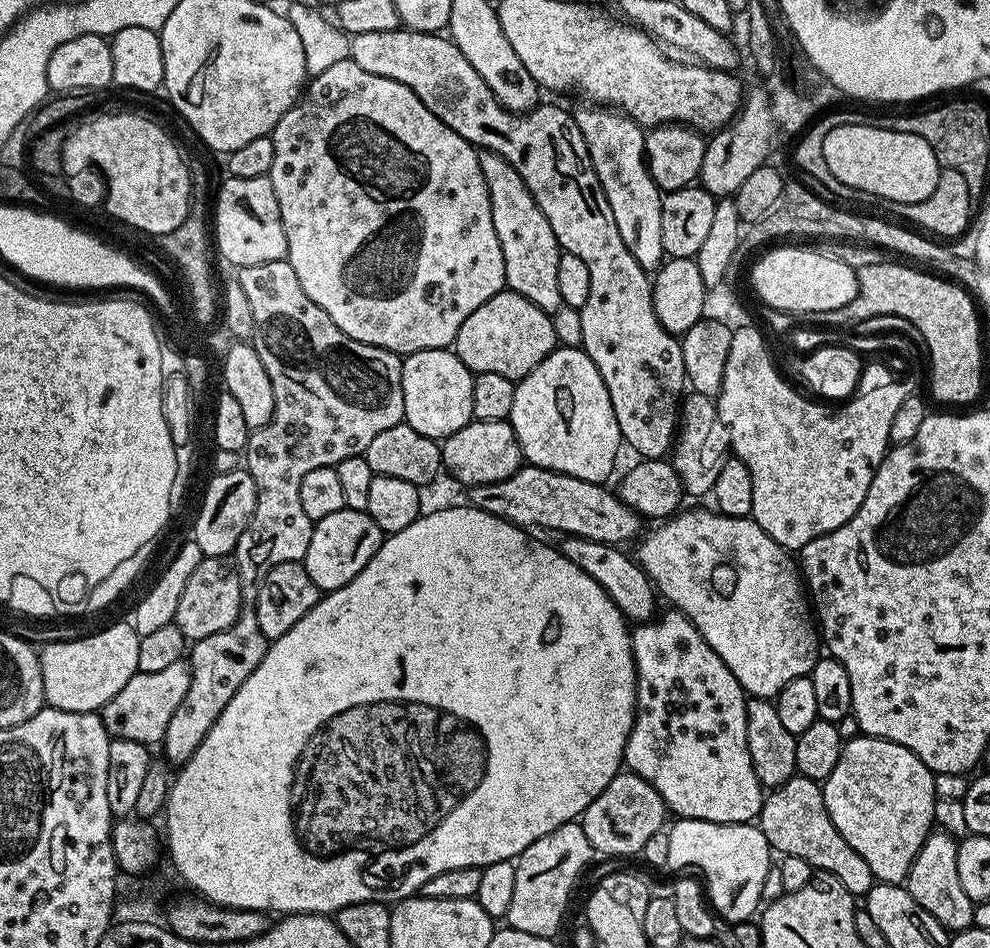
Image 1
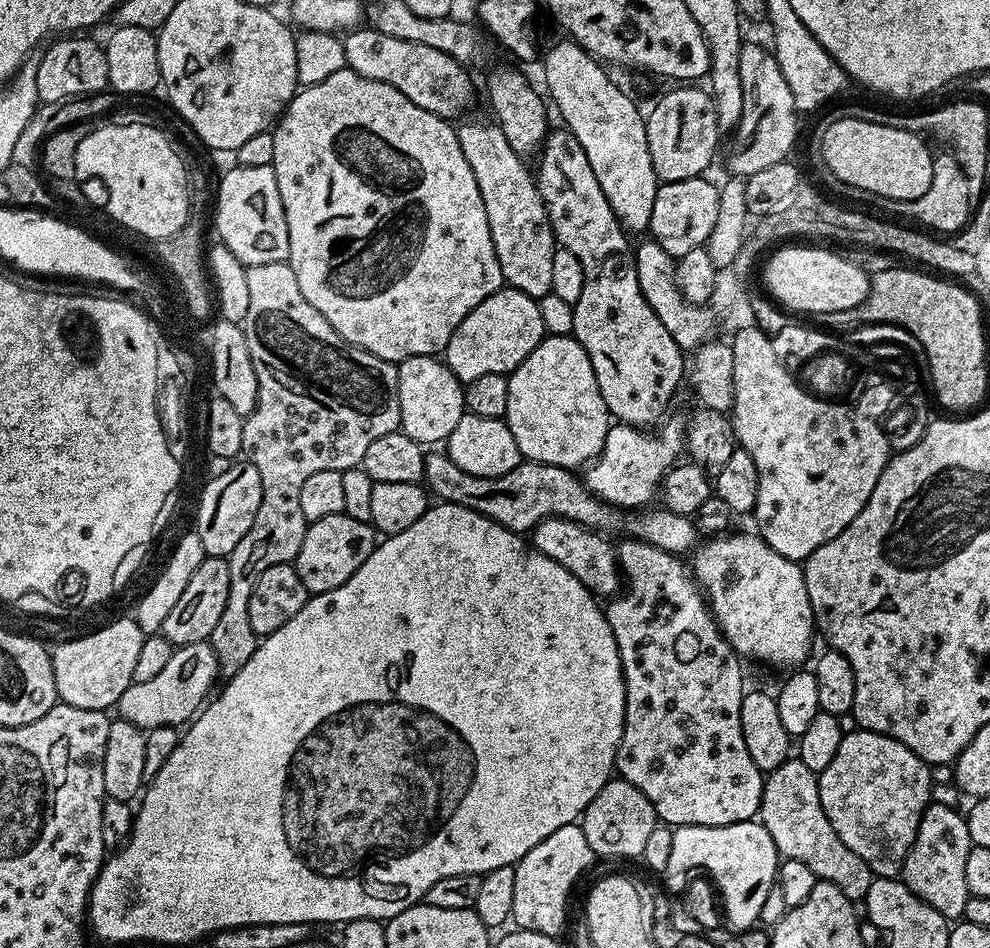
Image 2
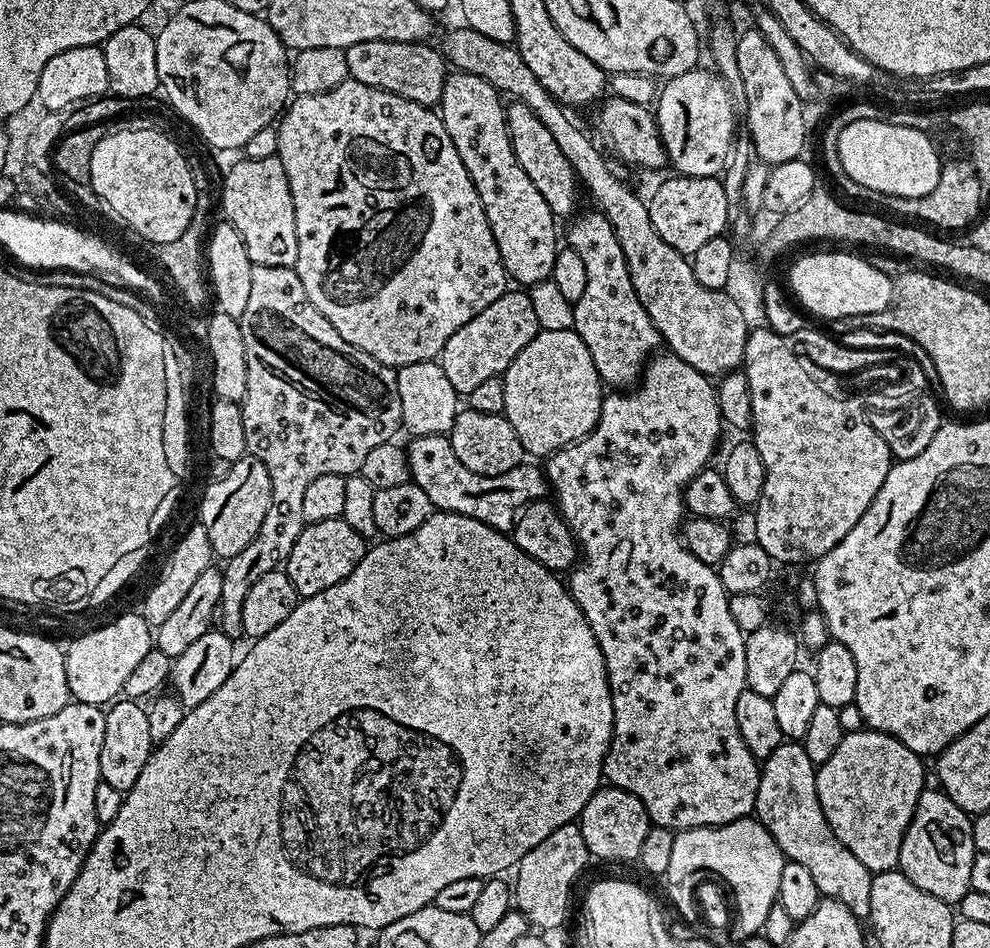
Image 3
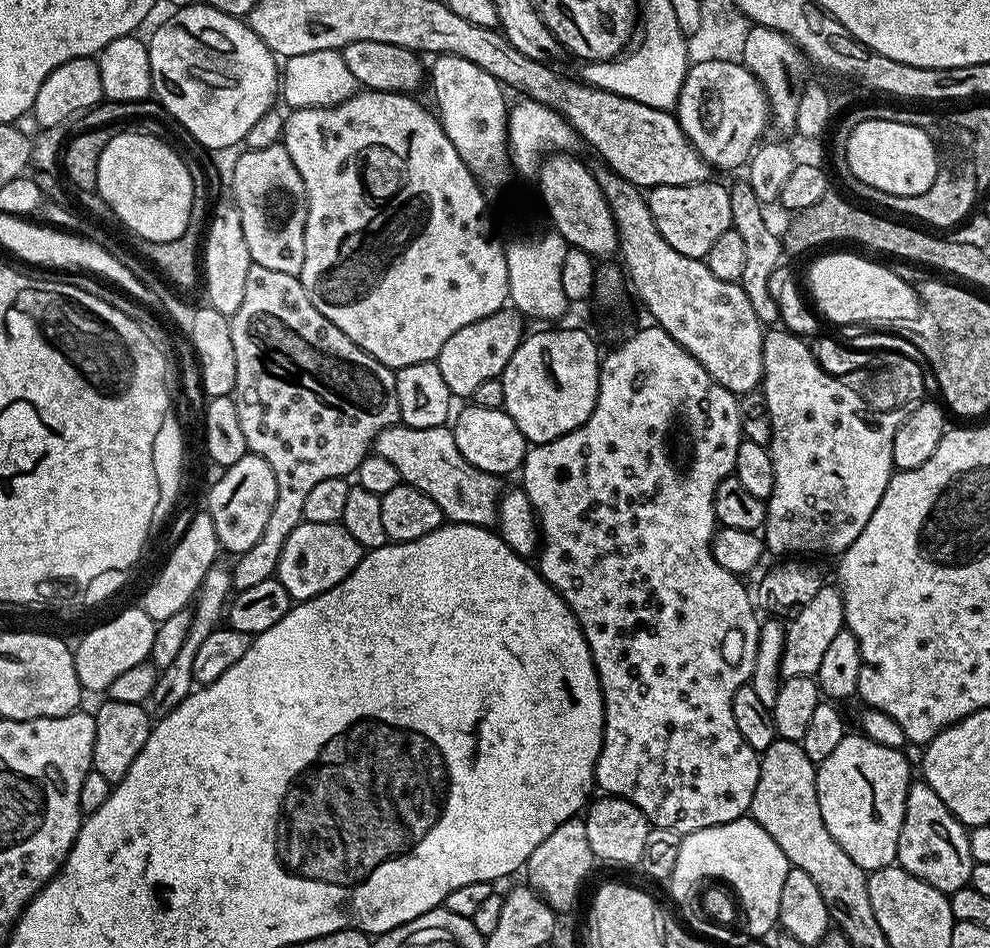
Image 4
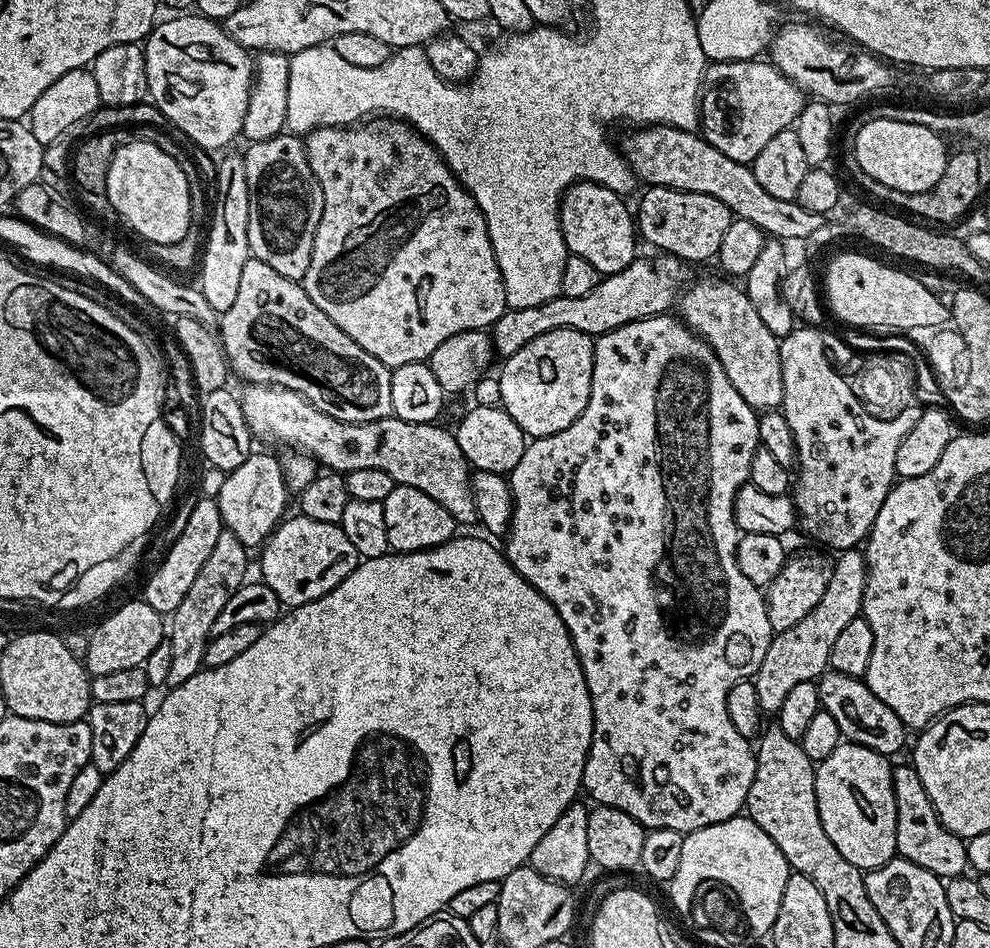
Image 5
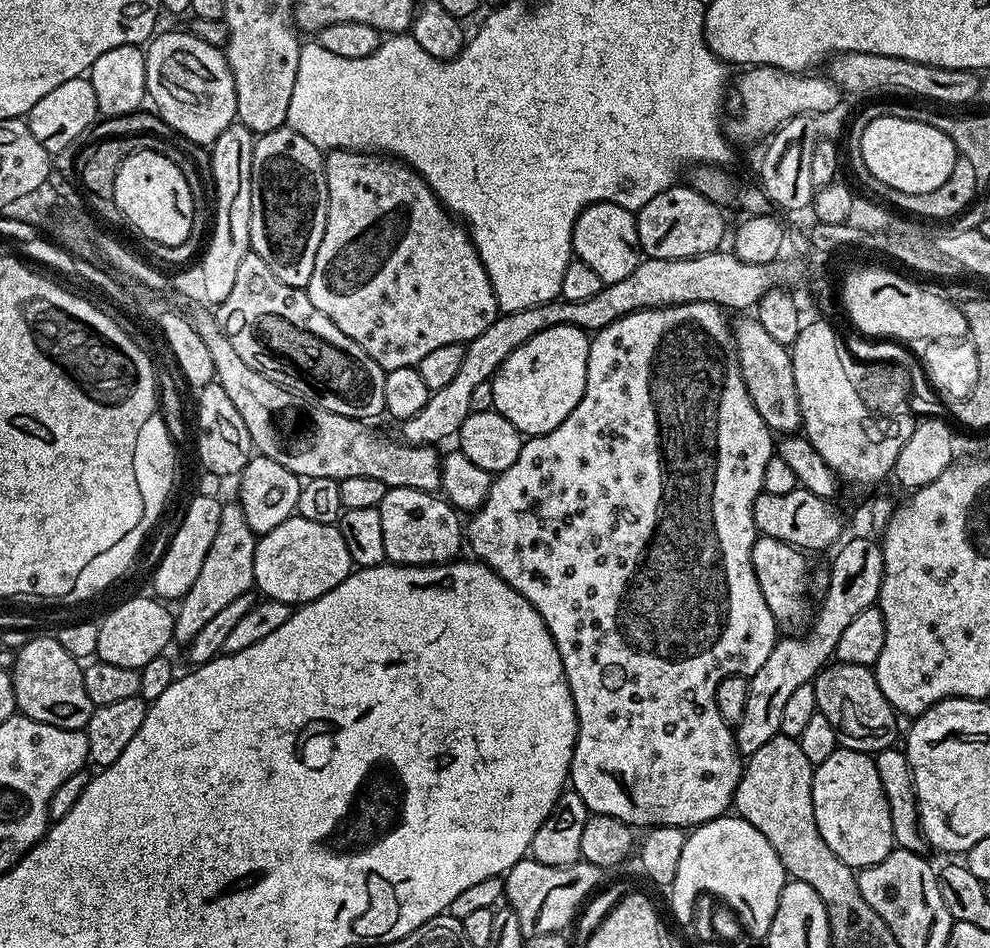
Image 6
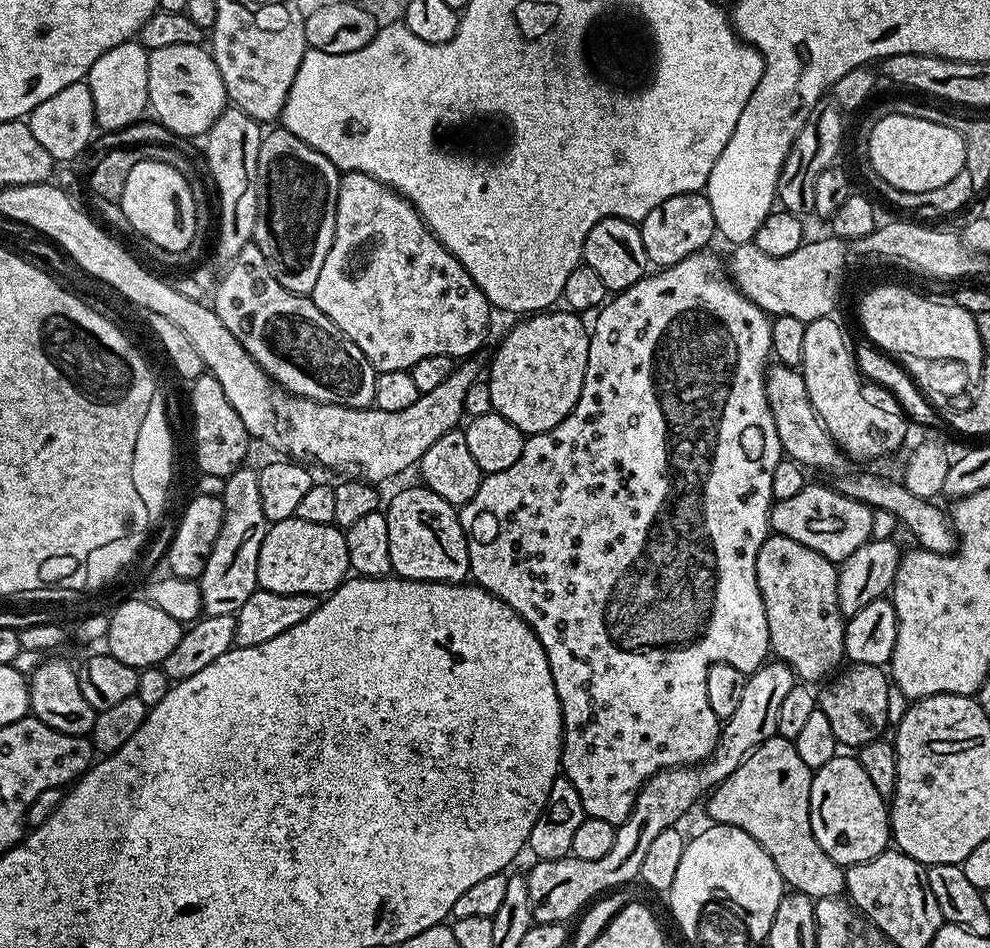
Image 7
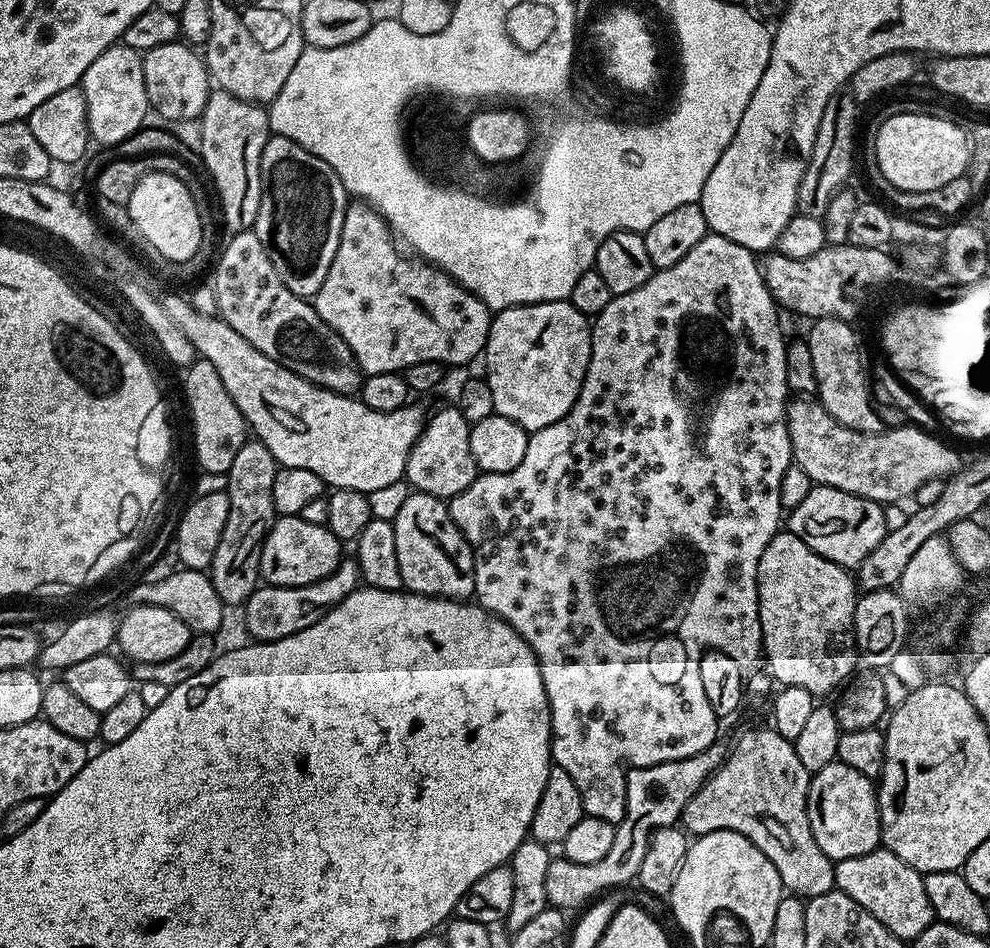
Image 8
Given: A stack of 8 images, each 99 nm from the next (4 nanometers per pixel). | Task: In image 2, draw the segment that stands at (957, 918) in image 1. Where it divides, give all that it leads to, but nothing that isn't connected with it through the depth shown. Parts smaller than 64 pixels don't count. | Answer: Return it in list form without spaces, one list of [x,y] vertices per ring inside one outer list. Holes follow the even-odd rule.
[[[929,803],[922,814],[922,822],[918,826],[918,834],[906,854],[906,862],[902,869],[905,886],[922,902],[934,906],[938,914],[942,914],[949,922],[956,922],[963,917],[968,901],[966,886],[966,858],[974,847],[970,838],[968,821],[960,816],[948,804]]]

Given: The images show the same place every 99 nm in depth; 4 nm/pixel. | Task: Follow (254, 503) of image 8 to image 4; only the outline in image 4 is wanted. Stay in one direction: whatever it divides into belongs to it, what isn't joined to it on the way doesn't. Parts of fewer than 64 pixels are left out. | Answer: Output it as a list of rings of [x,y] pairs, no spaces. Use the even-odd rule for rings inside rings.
[[[214,566],[206,570],[206,578],[202,578],[202,586],[196,591],[196,599],[190,608],[192,621],[186,634],[186,642],[182,642],[182,650],[178,650],[170,666],[159,669],[150,701],[151,711],[157,717],[170,714],[170,710],[177,708],[194,691],[194,657],[202,642],[206,642],[206,638],[210,638],[212,631],[221,623],[234,592],[231,571],[227,567],[220,567]]]

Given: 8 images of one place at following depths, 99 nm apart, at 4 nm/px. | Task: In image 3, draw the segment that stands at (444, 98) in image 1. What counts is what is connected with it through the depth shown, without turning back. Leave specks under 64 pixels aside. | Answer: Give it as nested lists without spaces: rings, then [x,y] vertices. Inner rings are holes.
[[[375,40],[374,42],[358,42],[354,46],[344,49],[344,67],[346,69],[347,75],[353,80],[362,82],[366,86],[374,86],[378,90],[386,90],[387,92],[393,92],[398,94],[402,98],[406,98],[410,102],[418,102],[419,104],[427,104],[429,106],[439,105],[440,99],[442,98],[442,92],[444,90],[444,78],[446,75],[446,60],[444,56],[441,55],[439,51],[434,47],[431,48],[431,43],[421,42],[415,44],[414,42],[394,42],[393,40]],[[598,210],[582,212],[571,221],[566,240],[567,247],[573,248],[586,265],[586,290],[582,298],[574,301],[574,330],[586,342],[586,350],[590,350],[605,385],[632,386],[639,381],[648,361],[657,355],[656,347],[662,344],[660,332],[642,302],[638,302],[638,294],[634,294],[626,254],[622,254],[610,222]]]

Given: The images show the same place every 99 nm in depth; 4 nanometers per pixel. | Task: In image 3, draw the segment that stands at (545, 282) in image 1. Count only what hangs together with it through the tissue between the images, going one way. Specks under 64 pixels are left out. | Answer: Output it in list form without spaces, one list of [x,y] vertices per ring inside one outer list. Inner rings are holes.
[[[452,70],[444,78],[438,115],[446,126],[446,134],[450,134],[450,142],[454,142],[454,150],[458,150],[458,158],[462,158],[462,166],[466,166],[466,174],[470,174],[482,198],[504,271],[515,283],[516,280],[520,283],[517,285],[542,284],[554,270],[558,218],[546,206],[546,198],[538,194],[538,186],[530,182],[526,170],[518,166],[508,133],[506,104],[500,100],[503,100],[501,93],[486,78]]]

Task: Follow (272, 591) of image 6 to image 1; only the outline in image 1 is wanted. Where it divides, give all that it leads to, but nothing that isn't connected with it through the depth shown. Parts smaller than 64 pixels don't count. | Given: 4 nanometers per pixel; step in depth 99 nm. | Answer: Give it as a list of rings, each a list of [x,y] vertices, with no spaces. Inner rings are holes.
[[[343,508],[334,514],[326,514],[326,518],[313,523],[310,546],[302,561],[306,574],[310,574],[321,593],[344,588],[366,566],[366,562],[374,558],[384,538],[385,533],[380,531],[378,522],[374,522],[367,512]]]

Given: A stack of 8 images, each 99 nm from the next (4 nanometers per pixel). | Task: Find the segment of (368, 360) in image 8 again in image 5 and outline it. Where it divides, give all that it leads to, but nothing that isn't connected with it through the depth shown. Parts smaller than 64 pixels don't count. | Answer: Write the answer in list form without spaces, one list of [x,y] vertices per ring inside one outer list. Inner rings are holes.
[[[372,118],[367,122],[361,122],[351,126],[315,128],[312,132],[307,133],[304,140],[304,153],[308,156],[310,170],[314,170],[314,178],[318,178],[318,186],[322,186],[322,218],[318,218],[318,230],[314,234],[314,254],[310,254],[310,266],[306,270],[302,283],[306,294],[310,294],[314,306],[318,306],[318,310],[322,310],[322,314],[326,314],[326,318],[333,320],[347,336],[354,338],[354,342],[358,342],[358,346],[362,346],[362,350],[366,350],[366,354],[374,354],[374,358],[378,358],[378,362],[382,362],[391,369],[398,366],[406,366],[410,362],[424,362],[427,361],[430,354],[434,354],[434,350],[438,350],[438,346],[442,346],[442,342],[446,342],[446,338],[451,338],[453,334],[462,334],[466,330],[488,330],[491,329],[493,324],[498,322],[498,318],[502,318],[502,314],[508,308],[508,303],[506,302],[506,290],[502,282],[502,270],[498,270],[496,246],[488,233],[488,218],[482,214],[482,210],[476,199],[456,181],[456,176],[448,169],[446,162],[440,156],[440,150],[437,145],[431,144],[412,125],[405,124],[402,120],[395,118]]]

